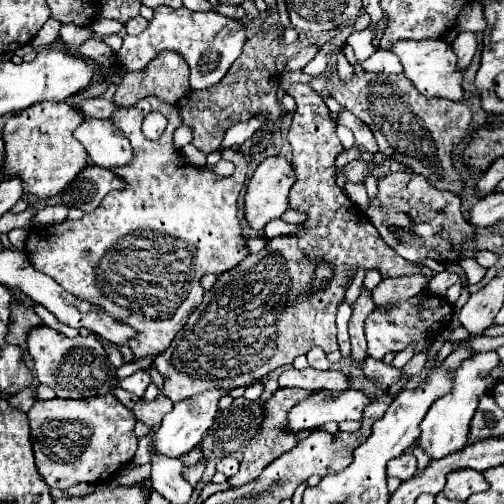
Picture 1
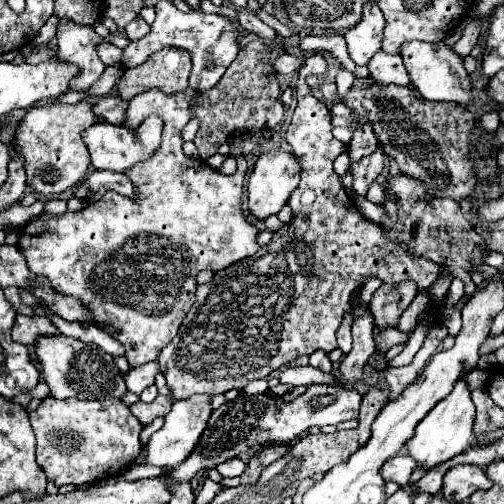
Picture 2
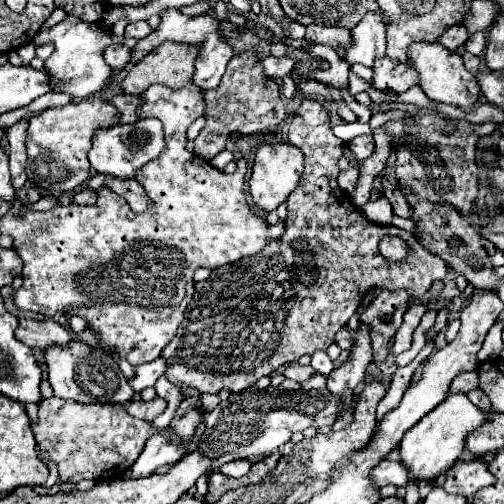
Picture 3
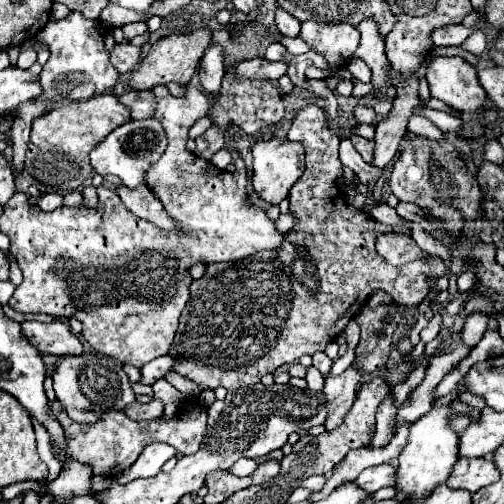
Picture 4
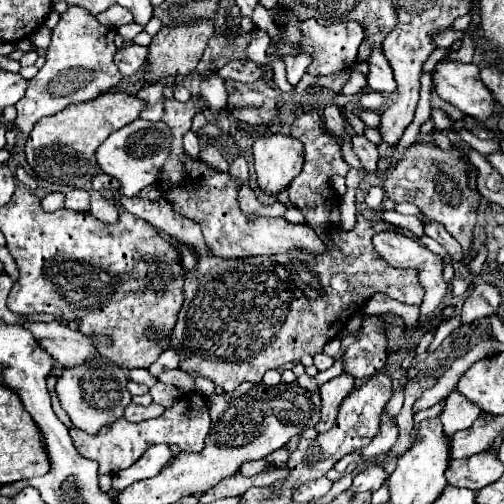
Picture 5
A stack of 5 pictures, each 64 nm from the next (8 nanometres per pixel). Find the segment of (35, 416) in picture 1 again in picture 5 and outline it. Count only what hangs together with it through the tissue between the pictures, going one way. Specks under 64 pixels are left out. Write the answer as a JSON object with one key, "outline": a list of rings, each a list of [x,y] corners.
{"outline":[[[192,392],[192,394],[182,396],[172,408],[164,410],[162,416],[152,418],[152,420],[132,424],[126,418],[120,418],[120,420],[100,428],[98,434],[88,434],[76,426],[70,426],[68,432],[72,434],[72,442],[74,442],[80,456],[96,460],[100,474],[114,476],[116,472],[132,466],[146,452],[146,448],[152,444],[164,442],[168,446],[176,444],[182,452],[200,452],[204,448],[204,440],[208,436],[208,430],[210,430],[210,414],[208,414],[206,398],[198,392]]]}

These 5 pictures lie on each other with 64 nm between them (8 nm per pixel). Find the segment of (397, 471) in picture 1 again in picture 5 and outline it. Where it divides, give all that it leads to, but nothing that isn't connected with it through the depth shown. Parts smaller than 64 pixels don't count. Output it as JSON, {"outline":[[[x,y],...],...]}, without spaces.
{"outline":[[[370,466],[366,472],[360,472],[354,478],[354,484],[350,486],[350,490],[352,492],[374,492],[382,484],[386,484],[386,480],[388,480],[388,472],[384,470],[384,466]]]}

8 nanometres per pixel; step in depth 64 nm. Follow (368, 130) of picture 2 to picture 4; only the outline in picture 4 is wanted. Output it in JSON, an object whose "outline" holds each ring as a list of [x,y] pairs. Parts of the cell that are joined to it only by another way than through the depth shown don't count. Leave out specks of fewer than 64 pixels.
{"outline":[[[352,136],[350,140],[352,140],[354,148],[358,150],[358,154],[360,154],[366,162],[372,162],[372,156],[374,156],[374,144],[372,144],[372,140],[366,140],[366,138],[362,138],[362,136]]]}

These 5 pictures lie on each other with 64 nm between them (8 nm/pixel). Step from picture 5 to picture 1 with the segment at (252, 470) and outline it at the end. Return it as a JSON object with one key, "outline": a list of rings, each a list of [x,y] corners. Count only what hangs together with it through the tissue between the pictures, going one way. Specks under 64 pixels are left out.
{"outline":[[[226,454],[226,456],[222,456],[220,460],[218,460],[218,464],[216,464],[216,470],[218,472],[224,472],[226,476],[234,476],[236,472],[238,472],[238,460],[232,456],[232,454]]]}

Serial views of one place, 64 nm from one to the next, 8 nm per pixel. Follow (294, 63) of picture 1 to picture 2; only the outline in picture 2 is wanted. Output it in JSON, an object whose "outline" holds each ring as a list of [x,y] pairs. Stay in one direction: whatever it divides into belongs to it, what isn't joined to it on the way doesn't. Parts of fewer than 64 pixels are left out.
{"outline":[[[284,54],[274,62],[274,70],[280,74],[292,74],[302,66],[302,56],[294,56],[294,54]]]}

